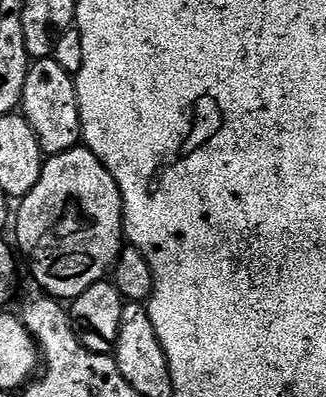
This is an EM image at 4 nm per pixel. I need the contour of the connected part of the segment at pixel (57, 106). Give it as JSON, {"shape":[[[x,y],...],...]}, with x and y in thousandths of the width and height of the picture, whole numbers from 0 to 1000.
{"shape":[[[156,144],[101,151],[86,166],[80,219],[67,229],[67,290],[92,310],[123,363],[126,385],[163,395],[248,363],[245,282],[224,186],[190,179]]]}

